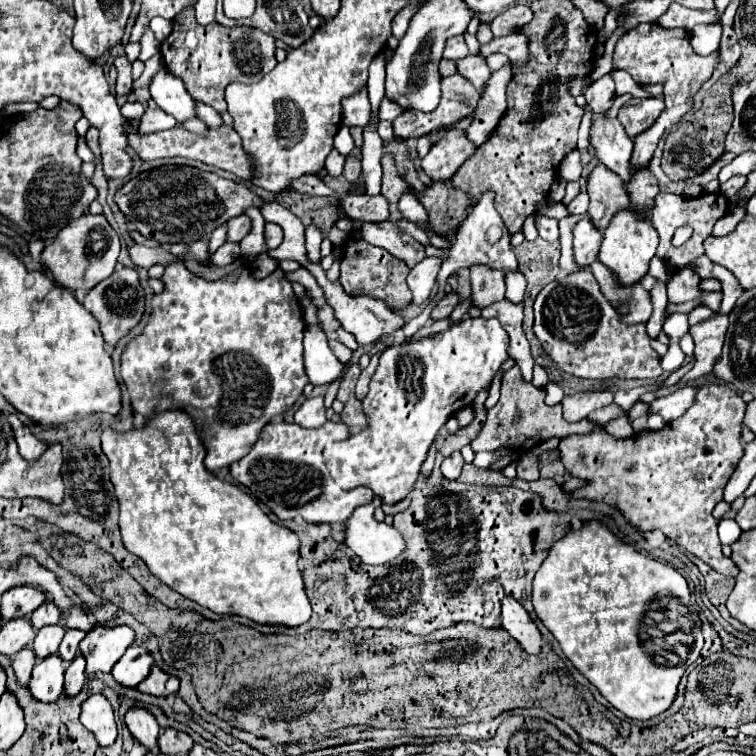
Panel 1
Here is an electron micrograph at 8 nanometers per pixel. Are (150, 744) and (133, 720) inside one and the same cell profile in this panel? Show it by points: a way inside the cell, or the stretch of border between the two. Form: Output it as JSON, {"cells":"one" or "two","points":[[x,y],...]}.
{"cells":"one","points":[[140,732]]}

